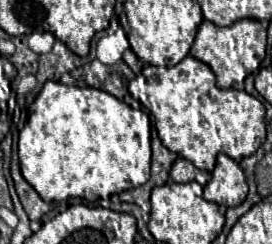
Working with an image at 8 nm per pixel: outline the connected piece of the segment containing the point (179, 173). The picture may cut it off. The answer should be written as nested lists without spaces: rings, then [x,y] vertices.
[[[177,158],[171,168],[171,178],[173,182],[191,182],[195,180],[195,166],[185,158]]]

